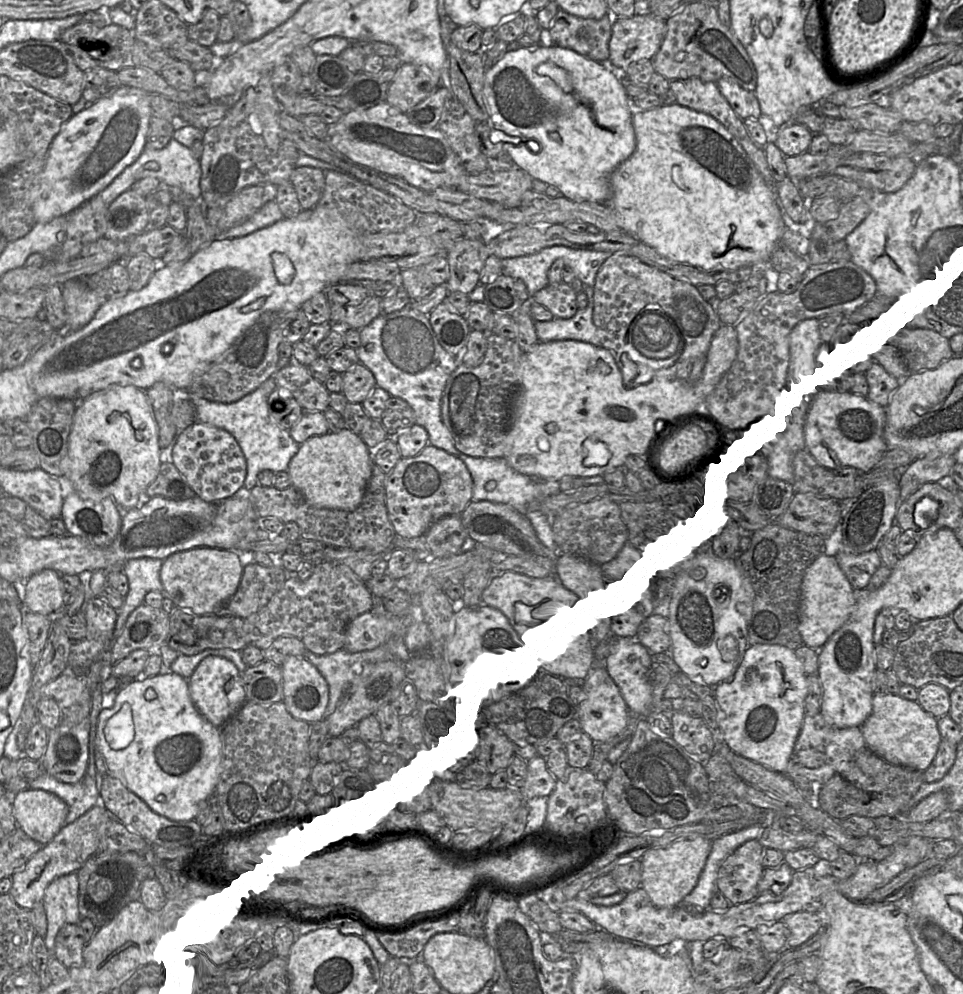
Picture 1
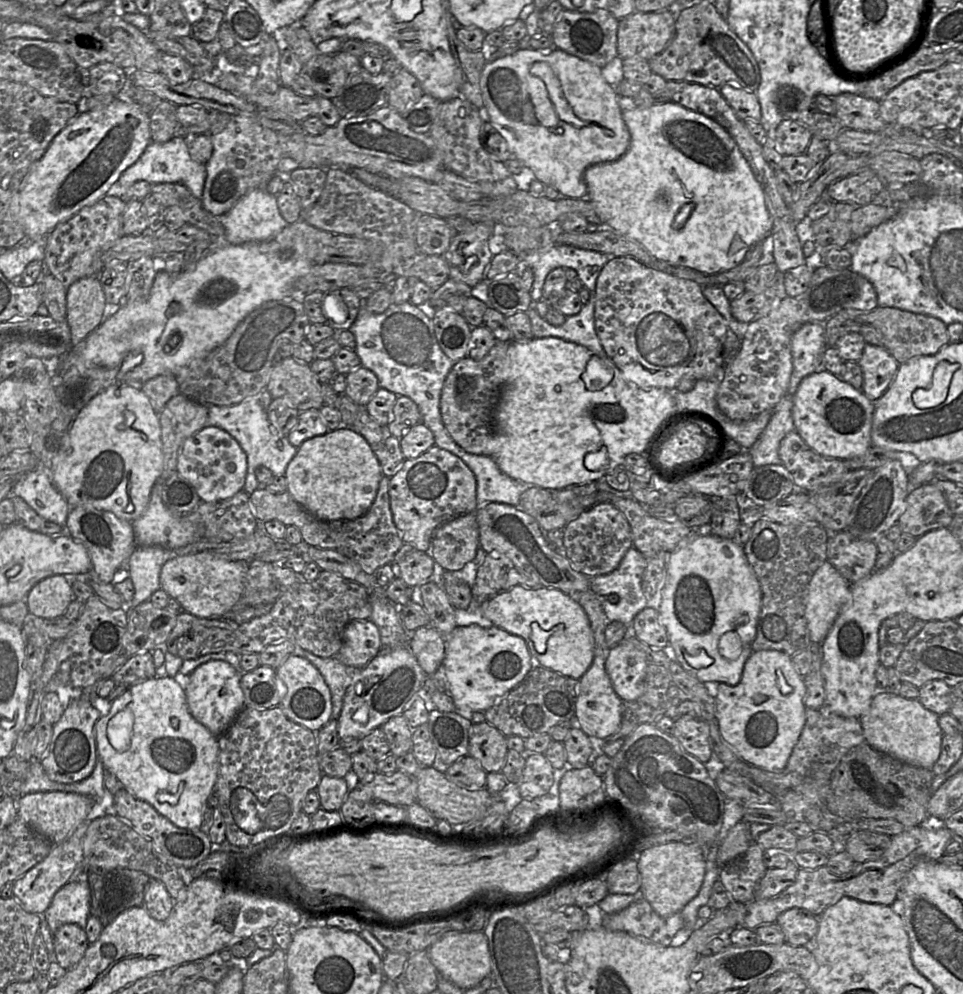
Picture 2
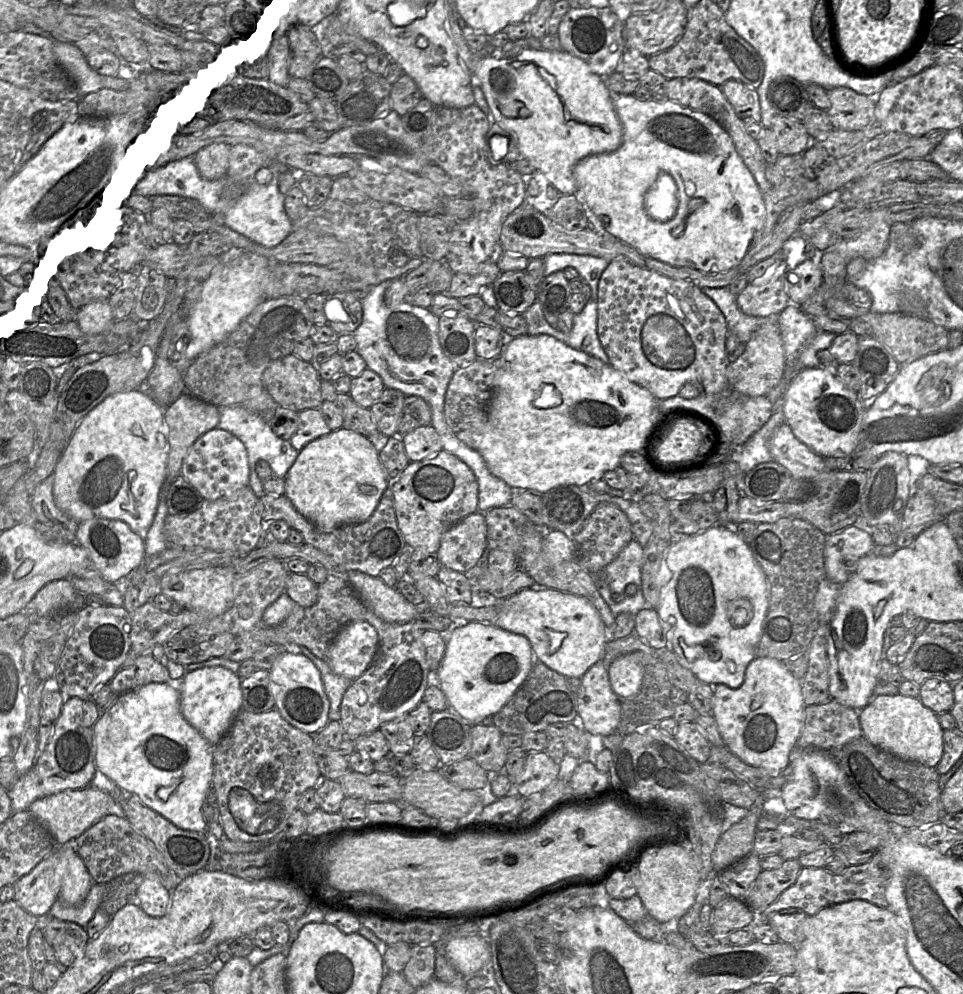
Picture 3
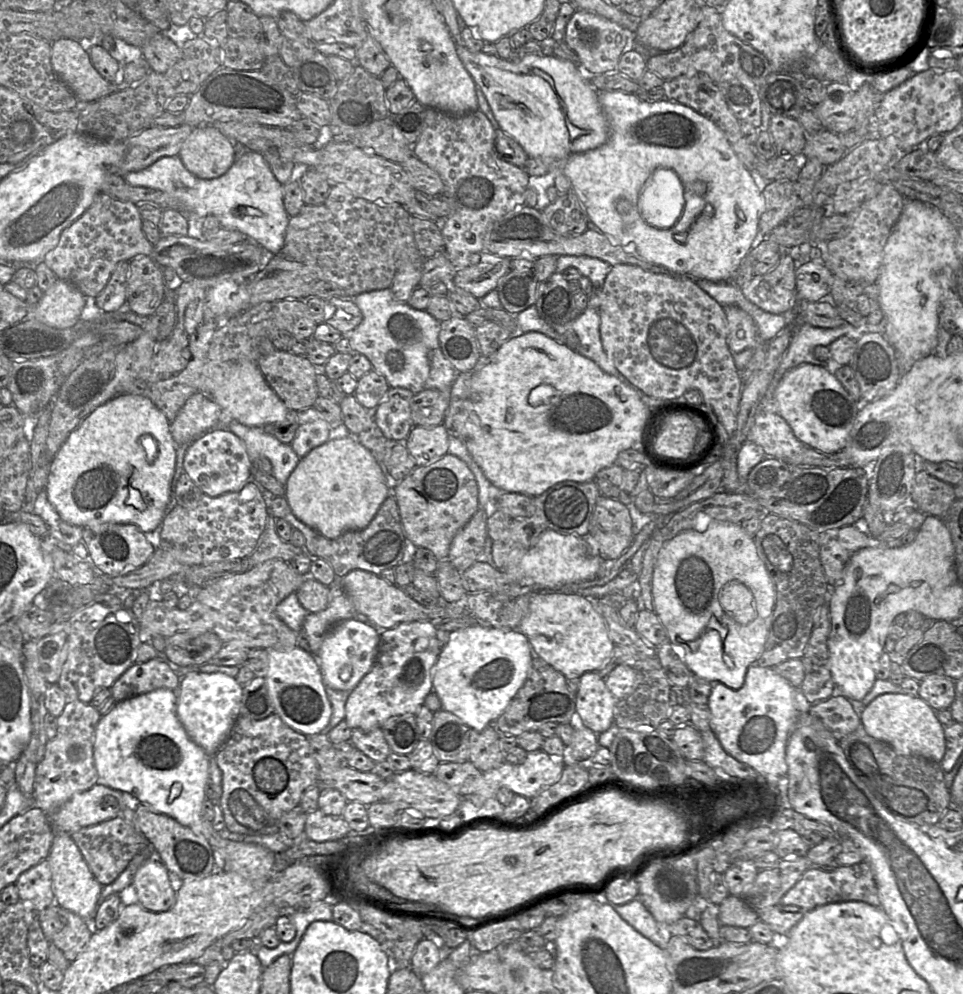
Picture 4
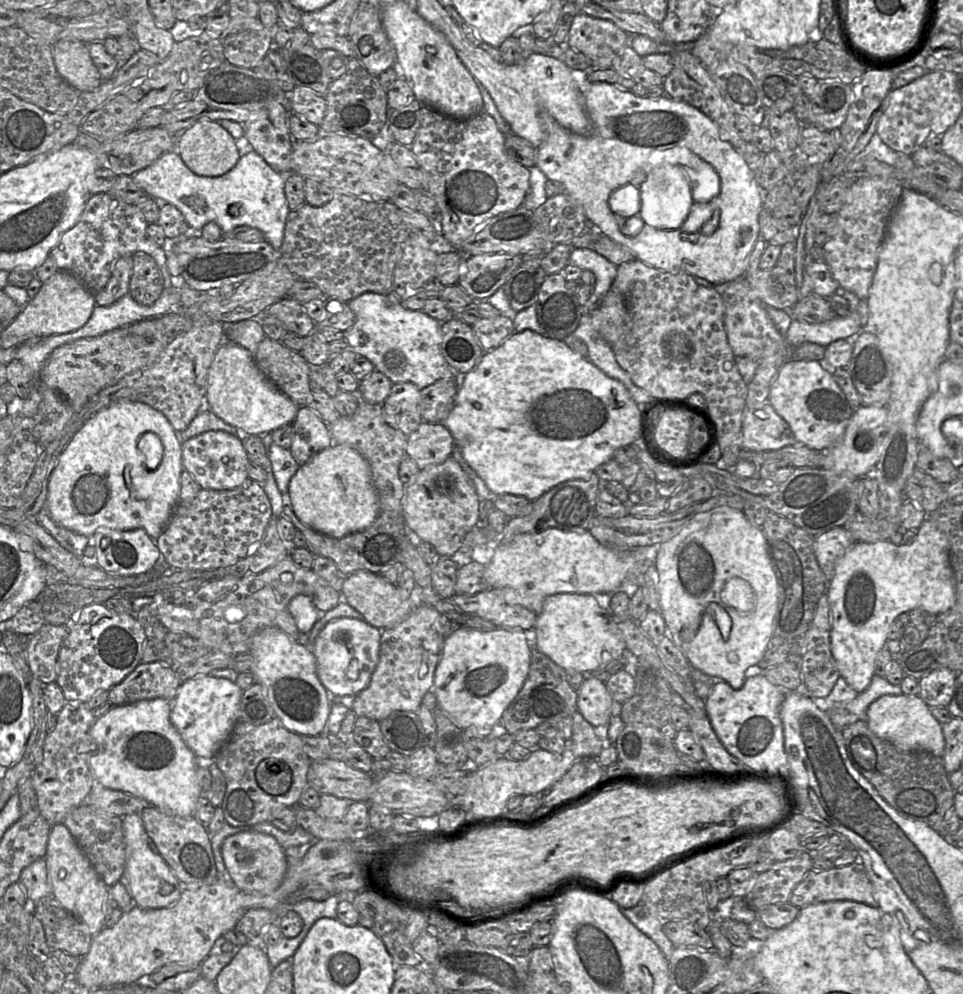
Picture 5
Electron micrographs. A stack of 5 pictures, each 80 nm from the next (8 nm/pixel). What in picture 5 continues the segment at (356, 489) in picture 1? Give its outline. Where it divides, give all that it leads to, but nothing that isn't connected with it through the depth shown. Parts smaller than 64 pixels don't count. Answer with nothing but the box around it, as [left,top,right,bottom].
[285,443,380,539]

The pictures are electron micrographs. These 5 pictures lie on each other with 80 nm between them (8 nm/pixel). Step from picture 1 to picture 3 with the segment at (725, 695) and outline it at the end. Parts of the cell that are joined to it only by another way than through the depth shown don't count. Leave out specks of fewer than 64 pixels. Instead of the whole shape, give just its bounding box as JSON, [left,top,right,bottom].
[712,657,805,776]

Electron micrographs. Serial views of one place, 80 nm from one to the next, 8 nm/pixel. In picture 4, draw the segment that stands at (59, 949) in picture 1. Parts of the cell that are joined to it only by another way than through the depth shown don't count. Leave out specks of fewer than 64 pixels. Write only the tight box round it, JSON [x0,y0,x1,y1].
[37,903,93,962]

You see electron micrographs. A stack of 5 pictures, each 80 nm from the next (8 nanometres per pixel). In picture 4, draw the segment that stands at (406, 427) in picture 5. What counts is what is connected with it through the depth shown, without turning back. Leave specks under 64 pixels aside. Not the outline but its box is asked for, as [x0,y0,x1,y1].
[373,387,415,441]

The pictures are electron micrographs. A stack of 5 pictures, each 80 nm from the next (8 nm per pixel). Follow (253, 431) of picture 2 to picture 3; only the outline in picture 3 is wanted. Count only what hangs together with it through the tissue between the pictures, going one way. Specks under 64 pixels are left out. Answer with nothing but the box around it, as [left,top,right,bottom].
[218,405,299,498]

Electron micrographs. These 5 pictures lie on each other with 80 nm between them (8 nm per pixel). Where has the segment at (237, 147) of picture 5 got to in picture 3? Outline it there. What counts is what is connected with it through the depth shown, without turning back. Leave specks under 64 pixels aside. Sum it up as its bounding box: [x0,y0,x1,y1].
[192,142,229,180]

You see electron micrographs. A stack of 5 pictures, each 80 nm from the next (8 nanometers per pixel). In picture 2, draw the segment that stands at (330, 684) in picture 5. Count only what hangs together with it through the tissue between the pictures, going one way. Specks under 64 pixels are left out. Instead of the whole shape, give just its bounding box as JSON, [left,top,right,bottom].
[336,620,381,669]

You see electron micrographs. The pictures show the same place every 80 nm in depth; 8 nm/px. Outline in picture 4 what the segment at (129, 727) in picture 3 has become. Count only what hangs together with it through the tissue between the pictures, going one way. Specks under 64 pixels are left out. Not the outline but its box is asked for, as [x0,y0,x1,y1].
[94,688,275,884]

